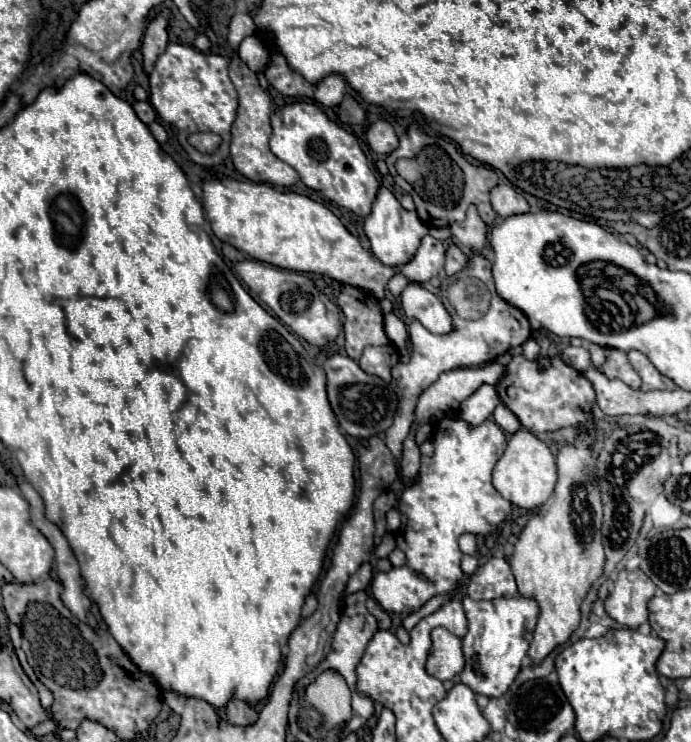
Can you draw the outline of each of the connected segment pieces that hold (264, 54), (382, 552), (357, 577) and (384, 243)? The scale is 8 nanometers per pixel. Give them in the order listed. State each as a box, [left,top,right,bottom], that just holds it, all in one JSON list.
[[238,37,268,71],[376,533,396,557],[346,561,372,595],[364,187,428,265]]

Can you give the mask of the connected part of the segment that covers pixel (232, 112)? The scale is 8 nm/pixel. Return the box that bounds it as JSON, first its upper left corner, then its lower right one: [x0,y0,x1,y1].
[150,43,236,167]

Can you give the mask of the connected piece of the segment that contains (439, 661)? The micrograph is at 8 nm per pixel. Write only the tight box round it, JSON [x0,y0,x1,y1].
[426,627,464,681]

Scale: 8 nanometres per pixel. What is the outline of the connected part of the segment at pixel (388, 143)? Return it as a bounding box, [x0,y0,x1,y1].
[366,119,398,153]

